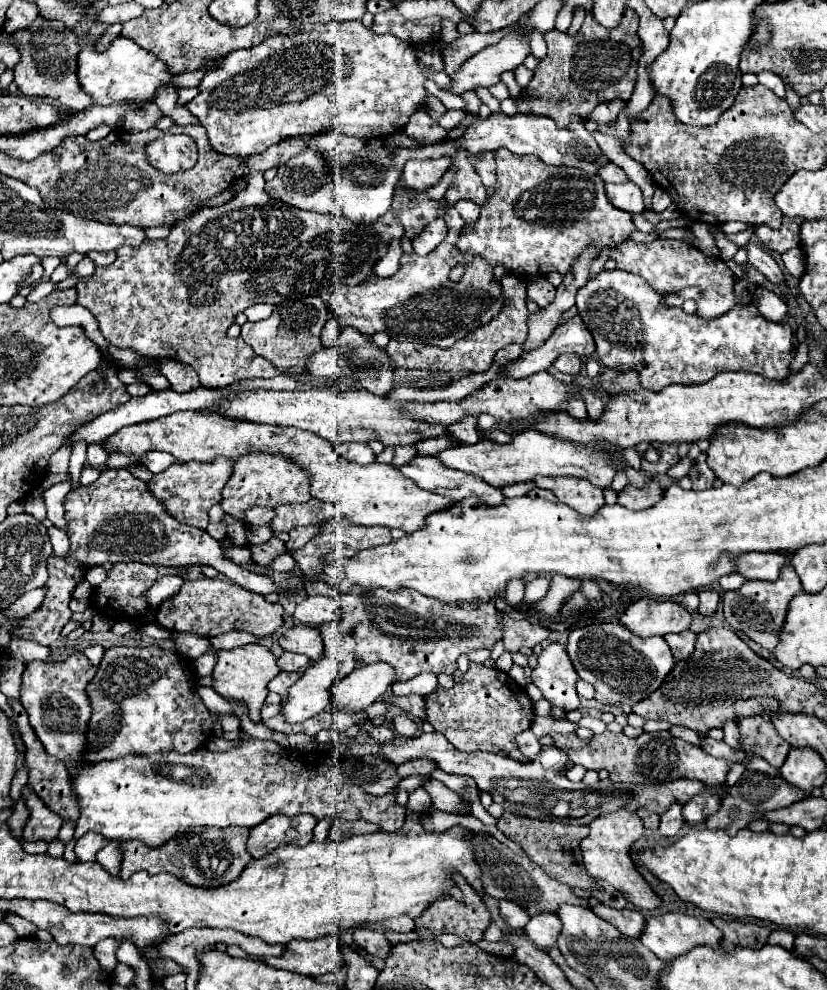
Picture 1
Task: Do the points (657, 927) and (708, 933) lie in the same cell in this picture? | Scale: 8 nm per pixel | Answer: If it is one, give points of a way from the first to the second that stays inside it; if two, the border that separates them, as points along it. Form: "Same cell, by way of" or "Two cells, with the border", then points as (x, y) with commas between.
Same cell, by way of (671, 940)

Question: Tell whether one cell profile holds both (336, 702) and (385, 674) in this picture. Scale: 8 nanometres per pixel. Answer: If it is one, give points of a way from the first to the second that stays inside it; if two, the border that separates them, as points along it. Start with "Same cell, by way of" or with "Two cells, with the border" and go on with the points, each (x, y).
Same cell, by way of (360, 688)

